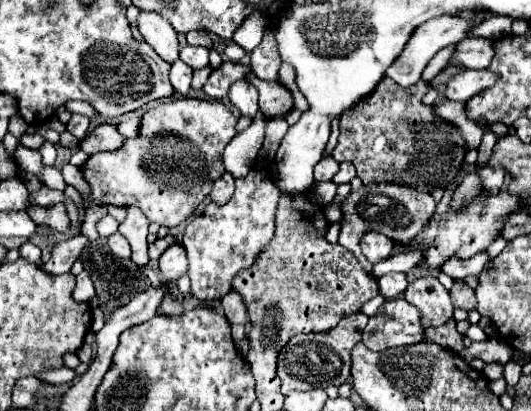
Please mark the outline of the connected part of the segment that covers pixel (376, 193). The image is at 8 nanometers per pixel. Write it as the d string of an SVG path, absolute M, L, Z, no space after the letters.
M380 183L380 185L368 185L360 187L358 191L350 191L350 195L342 201L342 221L340 221L340 237L338 243L344 249L350 249L360 265L370 273L372 277L372 265L360 251L360 237L366 231L378 231L386 237L390 237L396 243L410 243L418 231L428 223L436 209L436 201L430 193L416 193L416 189L408 185L398 183Z

